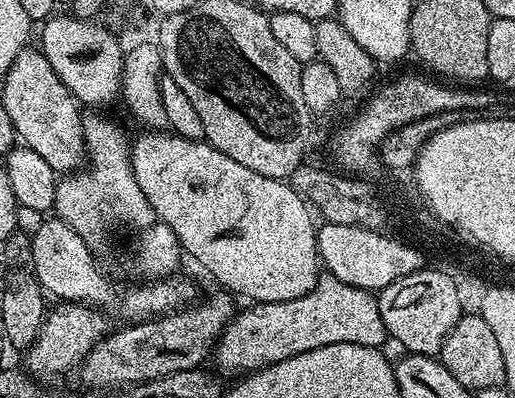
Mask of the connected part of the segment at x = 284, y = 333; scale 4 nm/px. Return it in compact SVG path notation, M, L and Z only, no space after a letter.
M326 273L320 274L319 282L305 297L274 305L251 305L248 308L248 311L240 310L232 315L227 328L219 335L213 363L215 359L220 372L254 373L325 345L348 343L382 348L383 342L389 339L381 321L376 296L360 287L345 285L337 277Z

